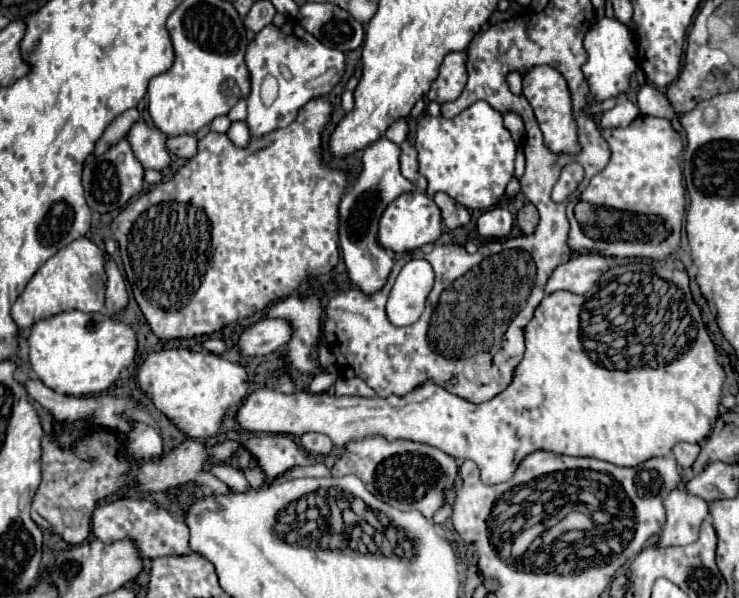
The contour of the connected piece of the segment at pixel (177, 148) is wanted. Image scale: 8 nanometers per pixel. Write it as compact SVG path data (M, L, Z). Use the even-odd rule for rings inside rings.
M170 136L166 138L168 152L180 156L180 158L192 158L196 154L196 136Z

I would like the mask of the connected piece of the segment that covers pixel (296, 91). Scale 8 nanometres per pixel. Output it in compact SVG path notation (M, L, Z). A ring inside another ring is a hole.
M288 20L282 28L278 28L276 24L268 24L256 34L256 38L246 48L246 66L250 72L250 84L252 84L250 96L246 98L246 104L248 104L246 124L252 136L264 136L272 130L286 128L288 124L292 124L298 110L308 100L326 96L344 76L346 54L338 48L330 48L320 40L316 40L296 20ZM266 74L276 76L280 82L278 98L270 106L264 106L260 100L260 84Z

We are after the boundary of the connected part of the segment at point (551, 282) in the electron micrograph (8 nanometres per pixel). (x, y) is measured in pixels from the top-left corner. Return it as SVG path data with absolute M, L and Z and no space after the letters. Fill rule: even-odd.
M574 254L568 262L560 264L548 278L546 294L568 290L574 294L584 294L608 270L608 260L600 254Z

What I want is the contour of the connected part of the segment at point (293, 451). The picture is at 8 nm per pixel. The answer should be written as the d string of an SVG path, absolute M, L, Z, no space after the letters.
M286 434L252 436L246 442L246 448L252 456L256 456L258 464L264 468L264 472L268 472L270 478L296 464L312 464L306 452L302 452L296 442Z

